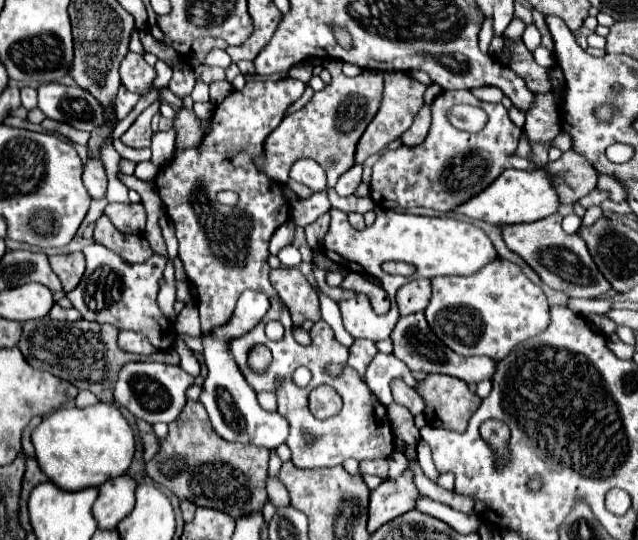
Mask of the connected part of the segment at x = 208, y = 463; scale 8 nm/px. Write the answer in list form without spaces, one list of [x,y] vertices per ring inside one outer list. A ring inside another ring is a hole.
[[[188,401],[182,409],[182,415],[174,423],[168,425],[168,435],[160,439],[160,449],[152,461],[146,463],[146,473],[166,489],[170,489],[178,499],[188,499],[198,507],[218,509],[228,513],[232,519],[242,515],[262,513],[264,503],[268,501],[266,495],[266,477],[268,477],[268,459],[270,451],[266,447],[250,447],[242,443],[226,443],[210,425],[208,413],[200,401]]]

